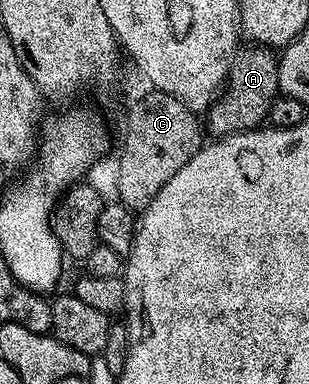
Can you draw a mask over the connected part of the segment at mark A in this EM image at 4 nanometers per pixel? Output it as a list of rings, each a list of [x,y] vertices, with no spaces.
[[[244,46],[233,54],[228,65],[228,78],[216,102],[206,112],[207,130],[209,127],[216,137],[257,130],[267,120],[272,102],[281,94],[277,52],[270,47]]]

